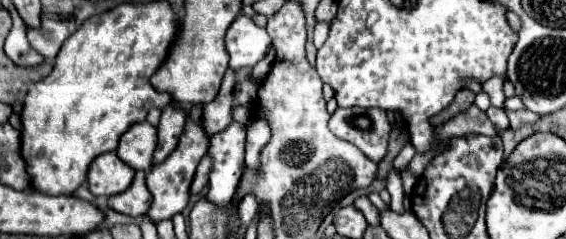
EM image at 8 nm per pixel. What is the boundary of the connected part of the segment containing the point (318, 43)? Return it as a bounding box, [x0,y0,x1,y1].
[313,22,329,49]

